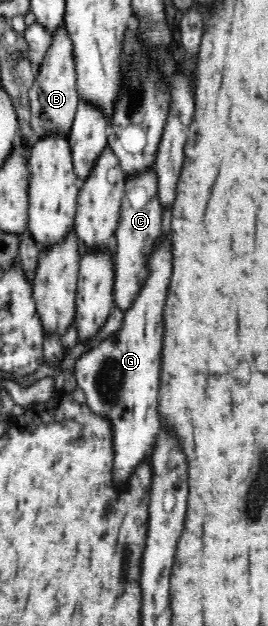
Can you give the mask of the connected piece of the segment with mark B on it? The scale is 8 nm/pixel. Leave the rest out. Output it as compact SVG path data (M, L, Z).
M65 24L52 35L52 42L37 71L33 86L29 89L31 130L38 138L47 134L69 134L79 107L79 95L75 85L75 56L73 42Z

